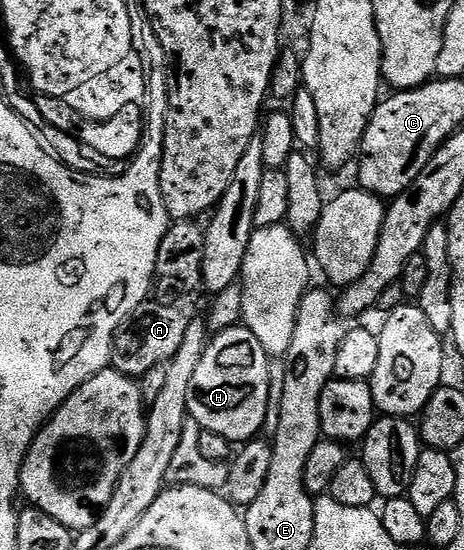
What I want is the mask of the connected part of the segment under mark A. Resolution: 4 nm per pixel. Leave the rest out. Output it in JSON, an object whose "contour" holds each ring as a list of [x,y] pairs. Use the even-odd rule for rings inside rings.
{"contour":[[[193,220],[171,221],[169,225],[156,246],[154,285],[150,287],[150,295],[123,322],[110,349],[110,366],[135,380],[152,372],[152,368],[166,366],[176,356],[180,344],[184,344],[188,324],[199,317],[198,301],[204,295],[202,265],[206,232],[198,229]]]}

